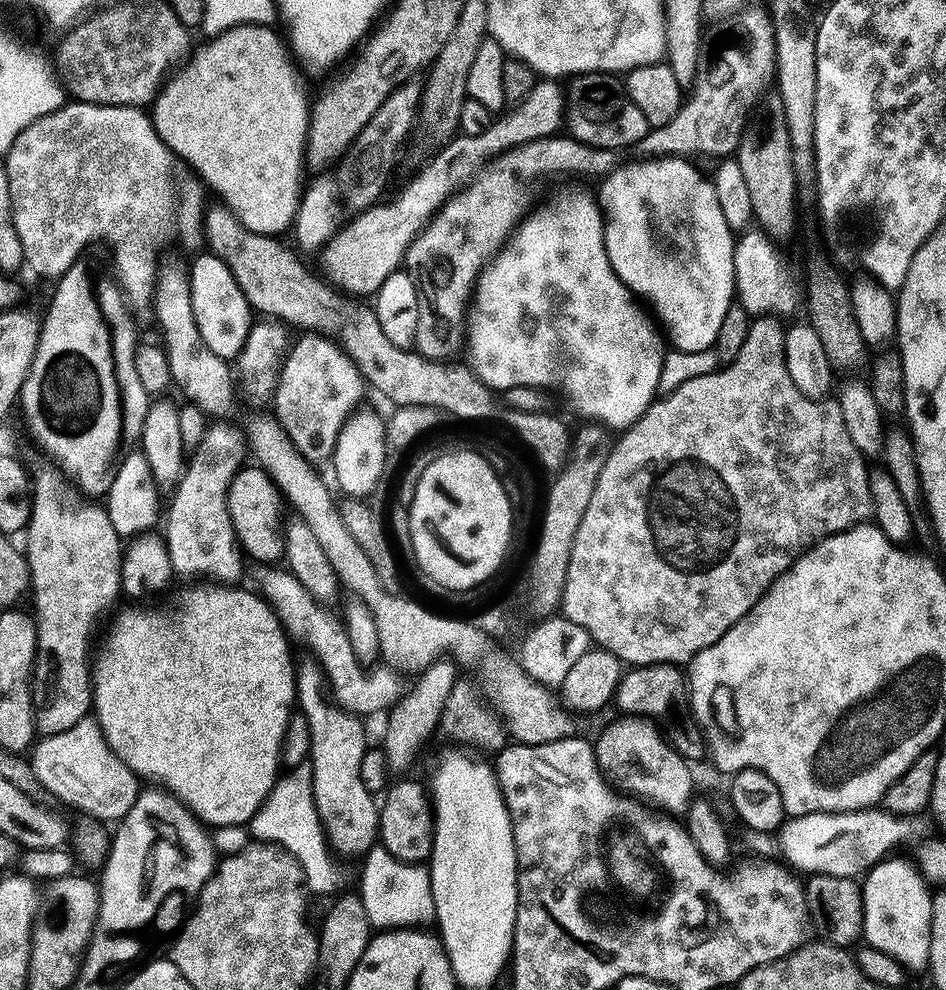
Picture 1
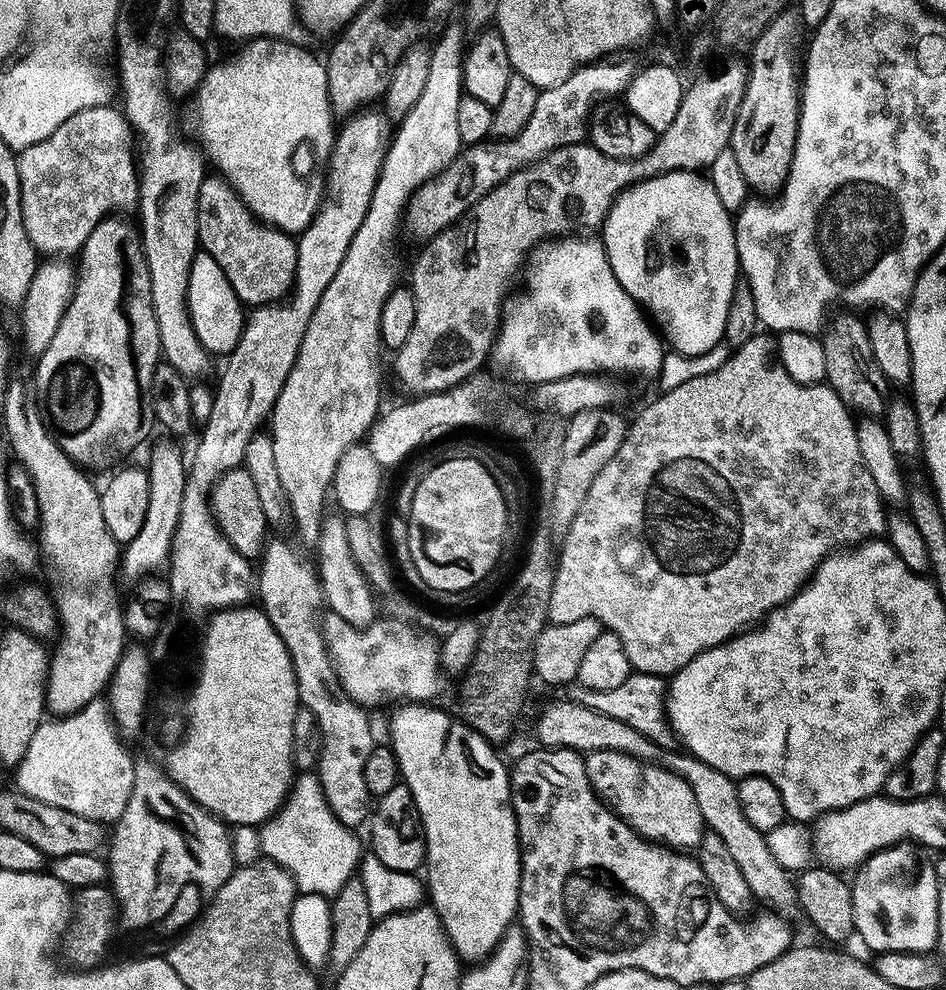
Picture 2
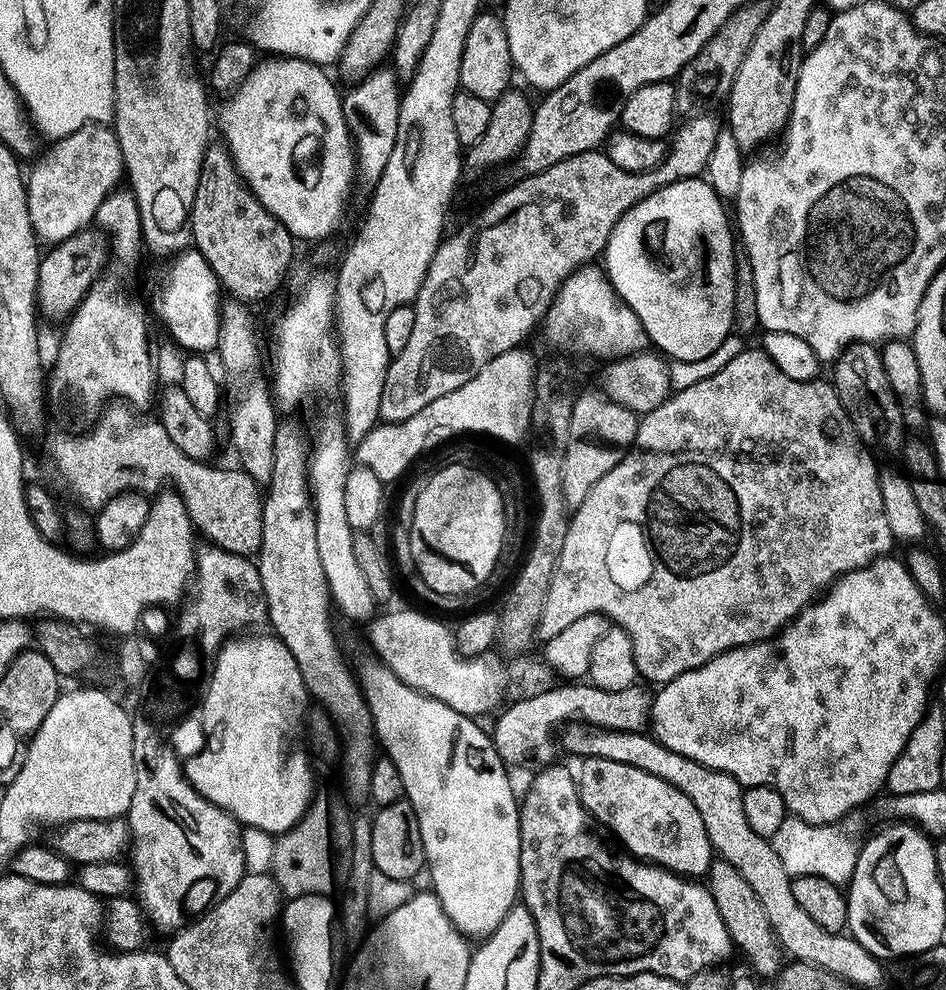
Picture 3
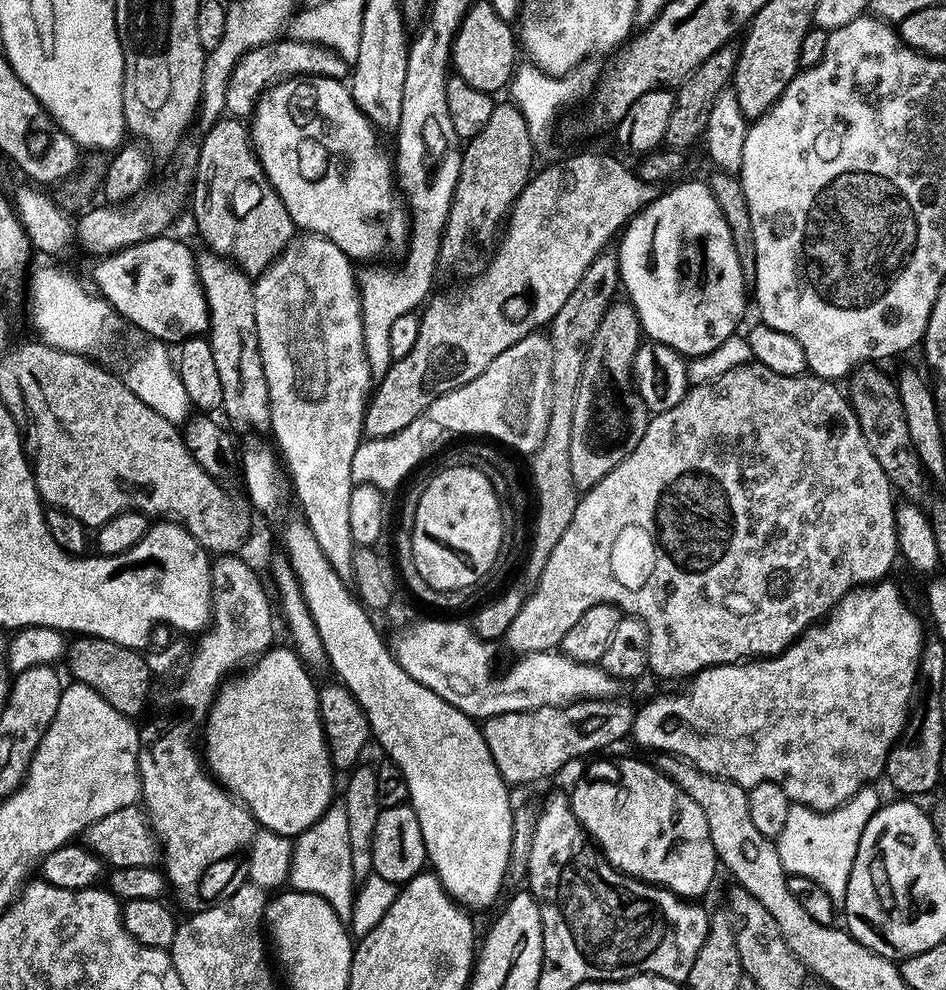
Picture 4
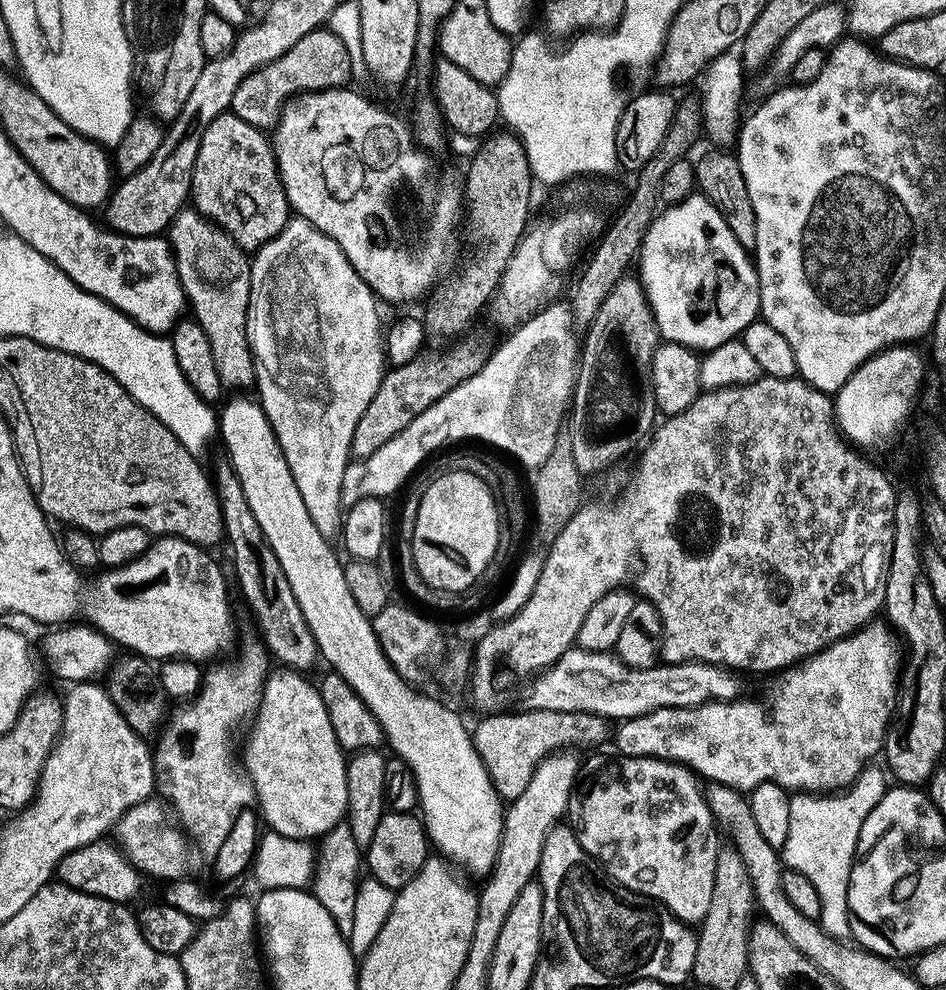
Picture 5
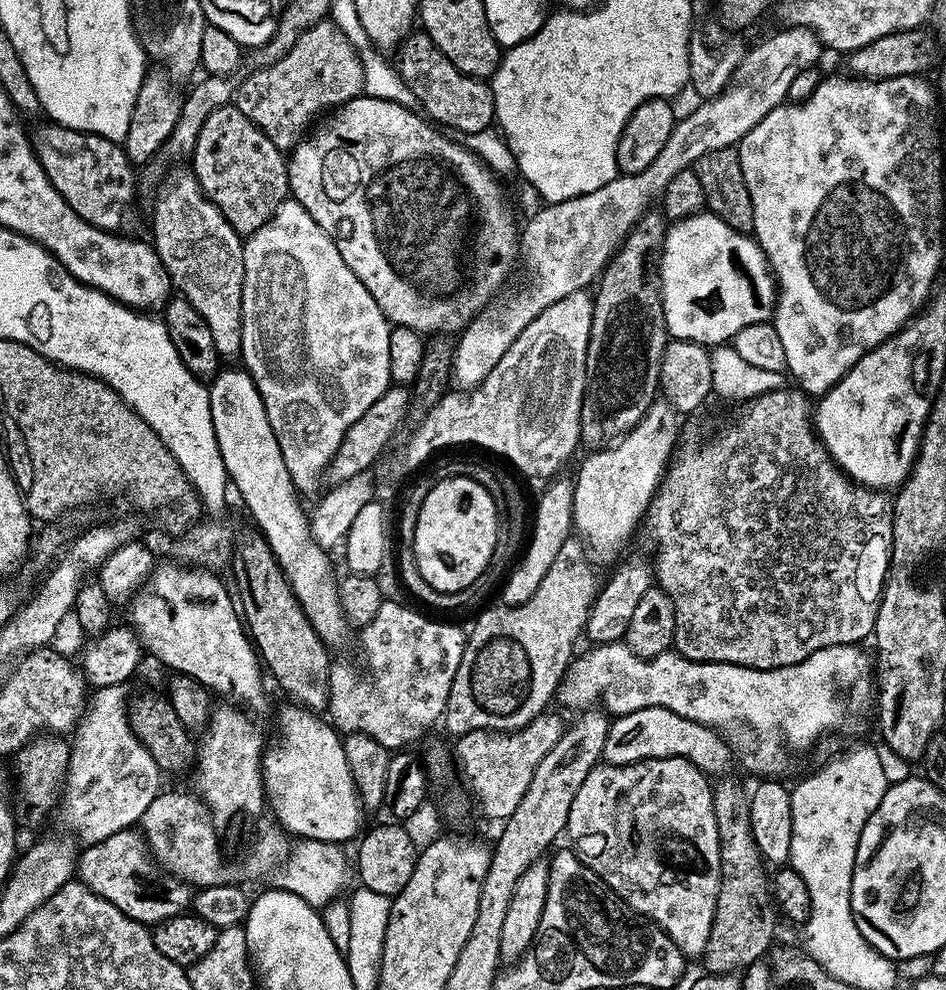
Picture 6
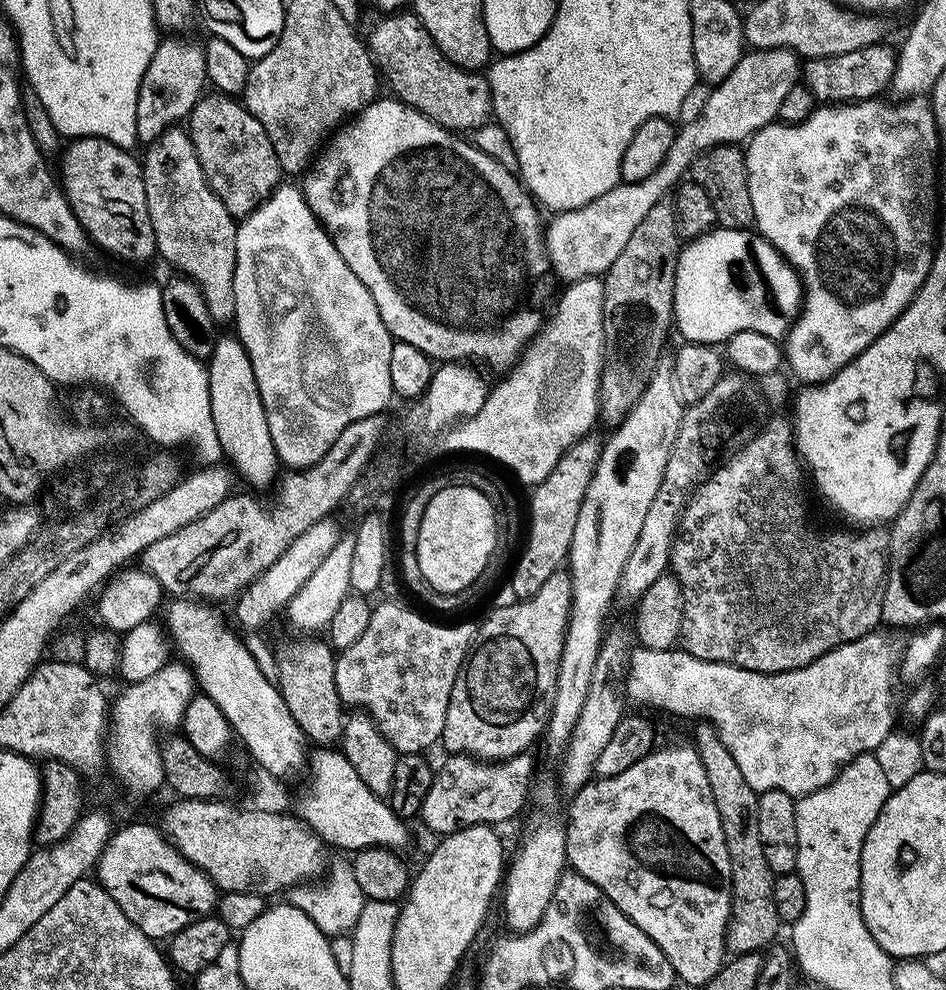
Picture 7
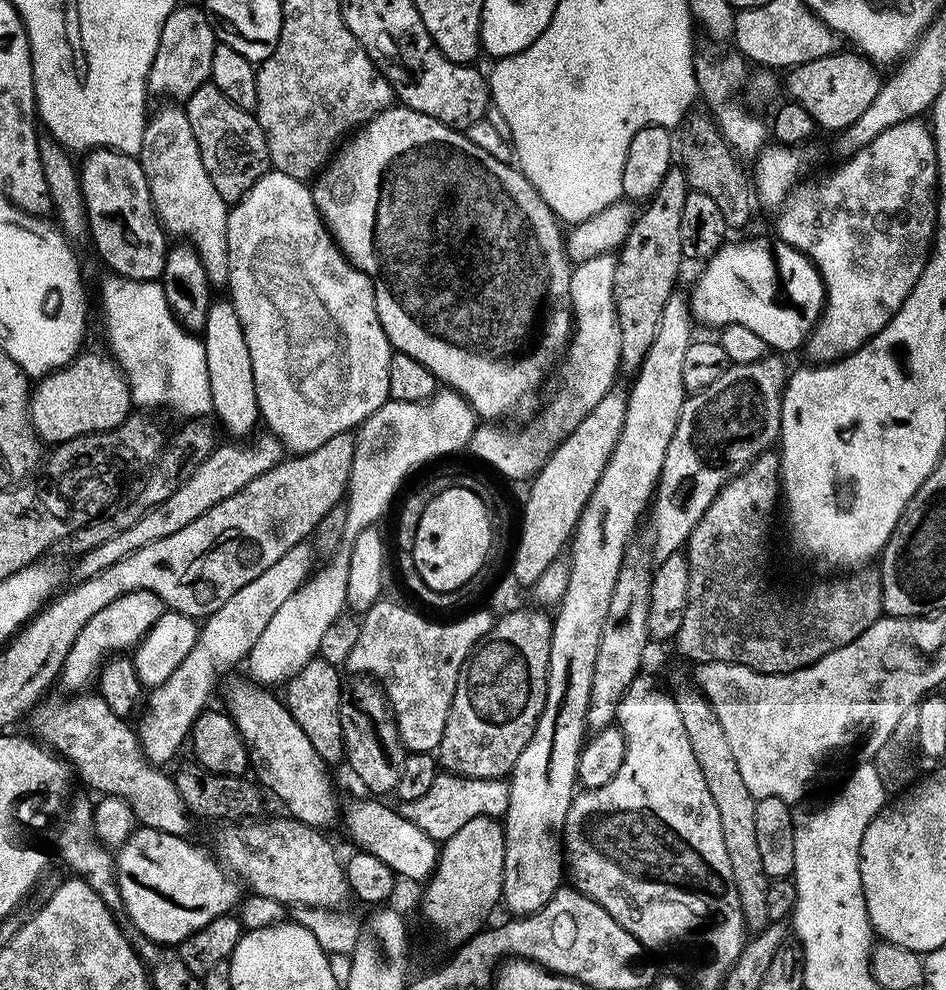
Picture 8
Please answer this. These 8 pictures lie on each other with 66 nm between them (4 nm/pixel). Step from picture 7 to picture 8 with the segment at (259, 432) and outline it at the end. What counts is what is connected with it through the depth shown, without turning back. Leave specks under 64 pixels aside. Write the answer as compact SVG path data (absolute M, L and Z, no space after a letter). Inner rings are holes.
M223 298L224 300L212 302L209 306L209 313L206 316L205 328L202 331L202 339L204 341L204 349L206 350L206 370L208 371L208 377L210 378L210 394L212 395L212 412L214 416L220 419L218 421L219 427L224 427L229 432L229 437L232 438L244 438L247 432L252 432L258 425L260 420L260 407L258 406L258 398L256 397L256 391L254 390L254 366L250 366L250 346L246 346L246 334L242 334L242 322L238 318L238 314L234 310L231 299Z

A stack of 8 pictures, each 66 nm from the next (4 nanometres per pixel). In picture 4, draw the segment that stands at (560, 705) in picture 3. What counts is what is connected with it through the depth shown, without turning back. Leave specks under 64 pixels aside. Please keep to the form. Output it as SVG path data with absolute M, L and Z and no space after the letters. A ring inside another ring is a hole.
M609 698L607 700L576 700L572 704L566 704L559 708L535 708L534 710L526 710L525 712L507 712L501 716L491 716L488 720L483 721L482 731L484 734L484 741L486 746L490 750L490 754L494 758L494 766L498 766L498 770L502 774L504 783L509 786L515 786L515 784L532 784L535 780L540 780L543 776L552 776L556 771L559 770L563 764L568 764L571 760L576 760L579 756L591 757L593 754L591 752L596 752L599 750L603 744L608 744L612 740L612 736L616 736L619 732L624 732L624 734L631 733L632 730L632 718L634 715L633 709L628 709L626 705L619 704L619 699Z

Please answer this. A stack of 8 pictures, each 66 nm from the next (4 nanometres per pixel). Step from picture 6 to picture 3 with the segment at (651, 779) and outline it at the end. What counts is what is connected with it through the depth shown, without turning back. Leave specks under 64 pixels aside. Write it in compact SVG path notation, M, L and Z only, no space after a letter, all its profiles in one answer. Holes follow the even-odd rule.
M597 756L587 757L578 772L580 797L586 810L597 825L605 824L614 835L620 839L620 844L627 855L667 868L677 876L685 878L700 878L708 871L714 858L714 849L710 838L706 834L706 826L702 826L702 814L698 814L694 802L682 794L670 782L662 782L654 774L646 774L646 770L638 770L638 766L626 766L626 762L610 762L606 758Z

